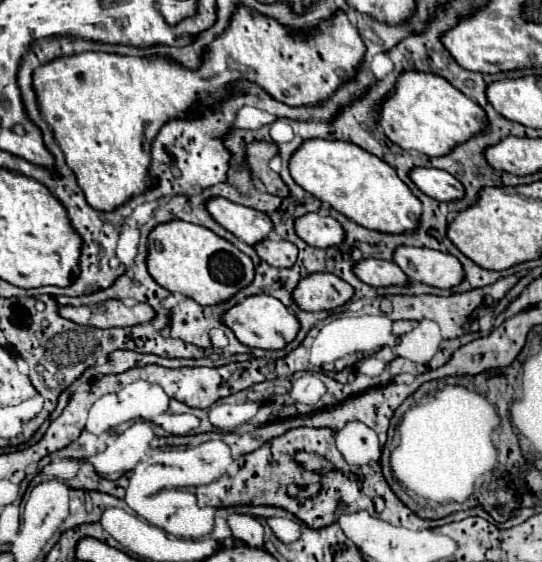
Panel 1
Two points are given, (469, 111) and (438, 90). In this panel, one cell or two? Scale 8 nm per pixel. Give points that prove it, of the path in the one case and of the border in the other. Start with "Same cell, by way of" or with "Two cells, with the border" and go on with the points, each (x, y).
Same cell, by way of (454, 95)

